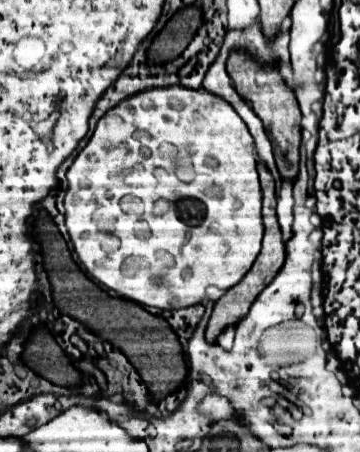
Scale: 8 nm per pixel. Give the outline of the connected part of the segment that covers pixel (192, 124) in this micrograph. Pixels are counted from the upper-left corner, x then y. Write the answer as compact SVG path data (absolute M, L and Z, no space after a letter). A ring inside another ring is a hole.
M169 86L169 88L147 90L147 92L135 94L133 98L125 98L125 102L117 104L97 122L97 128L91 140L87 142L87 146L79 152L79 156L73 160L71 168L67 170L67 184L69 188L65 196L65 210L67 210L65 224L81 264L87 268L87 272L95 280L115 290L123 298L139 302L141 306L155 306L159 310L175 310L175 308L189 308L189 306L201 304L207 298L205 290L209 286L229 290L237 282L241 282L241 278L249 272L249 268L253 266L261 250L261 238L263 238L261 186L259 186L253 138L245 122L241 122L239 114L229 104L221 102L221 98L213 98L213 94L205 94L203 88L189 90L183 86Z

